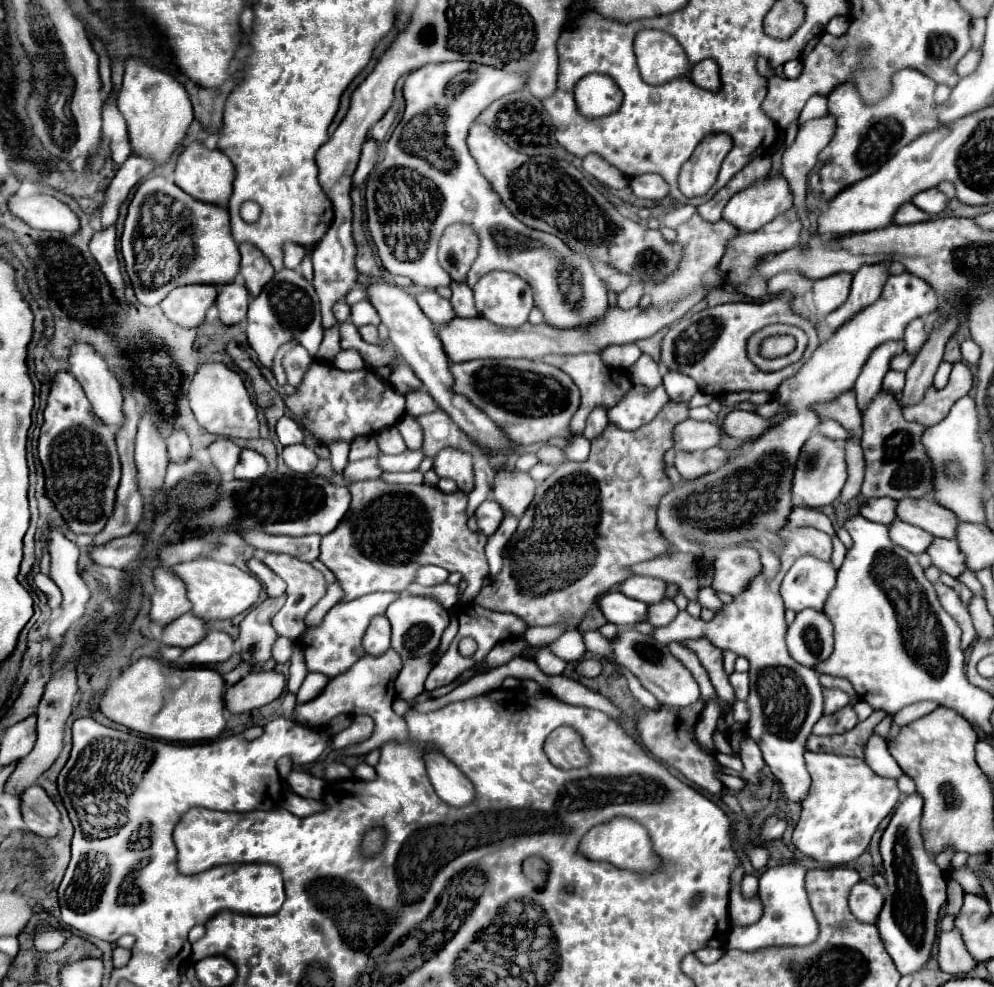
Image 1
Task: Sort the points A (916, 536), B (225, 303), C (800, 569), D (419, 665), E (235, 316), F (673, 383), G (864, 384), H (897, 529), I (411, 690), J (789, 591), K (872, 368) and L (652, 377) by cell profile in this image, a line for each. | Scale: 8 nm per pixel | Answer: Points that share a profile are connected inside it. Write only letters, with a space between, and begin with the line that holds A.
A H
B E
C J
D I
F
G K
L

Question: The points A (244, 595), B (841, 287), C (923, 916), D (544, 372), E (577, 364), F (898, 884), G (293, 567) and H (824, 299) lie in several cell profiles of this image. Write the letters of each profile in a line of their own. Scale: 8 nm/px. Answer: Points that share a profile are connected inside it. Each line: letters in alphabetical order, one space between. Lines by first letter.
A
B H
C F
D
E
G

